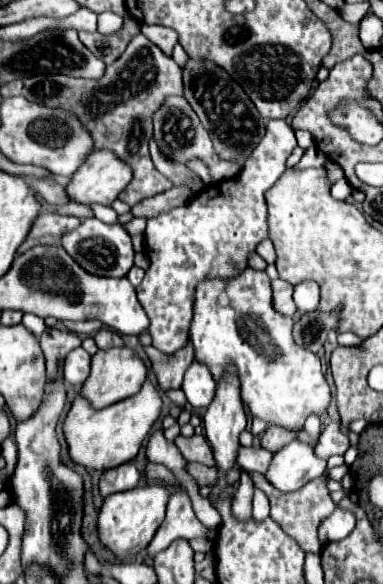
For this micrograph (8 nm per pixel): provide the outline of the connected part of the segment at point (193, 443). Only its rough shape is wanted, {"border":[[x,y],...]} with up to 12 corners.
{"border":[[205,437],[175,439],[185,461],[215,465]]}

